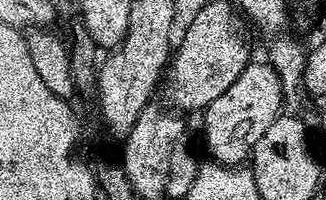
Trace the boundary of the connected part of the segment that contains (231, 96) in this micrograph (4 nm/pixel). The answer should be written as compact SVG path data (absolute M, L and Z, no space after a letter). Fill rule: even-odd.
M249 61L246 69L242 69L242 73L238 73L238 78L234 81L234 85L230 85L230 89L226 89L226 93L222 93L222 97L210 101L210 105L205 107L202 112L204 118L204 143L208 146L208 151L213 160L218 163L227 163L229 165L244 165L251 160L252 151L258 145L258 141L262 138L262 133L266 133L266 129L270 129L270 125L274 125L274 121L279 119L282 114L280 106L284 103L286 92L282 85L278 73L272 64L267 61Z

